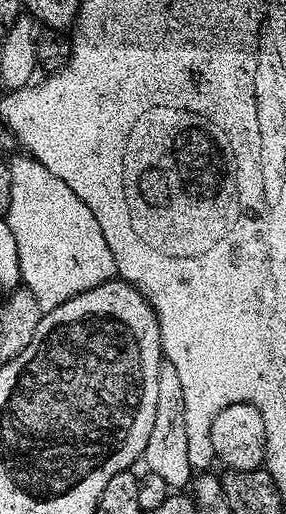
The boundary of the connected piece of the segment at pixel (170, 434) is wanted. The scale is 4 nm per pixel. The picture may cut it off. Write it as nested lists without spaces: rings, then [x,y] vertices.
[[[165,361],[160,365],[160,377],[156,377],[156,386],[156,421],[152,425],[152,433],[144,452],[145,470],[161,477],[167,488],[182,489],[192,479],[192,469],[188,465],[188,436],[184,430],[188,421],[188,388],[182,384],[181,370]]]

